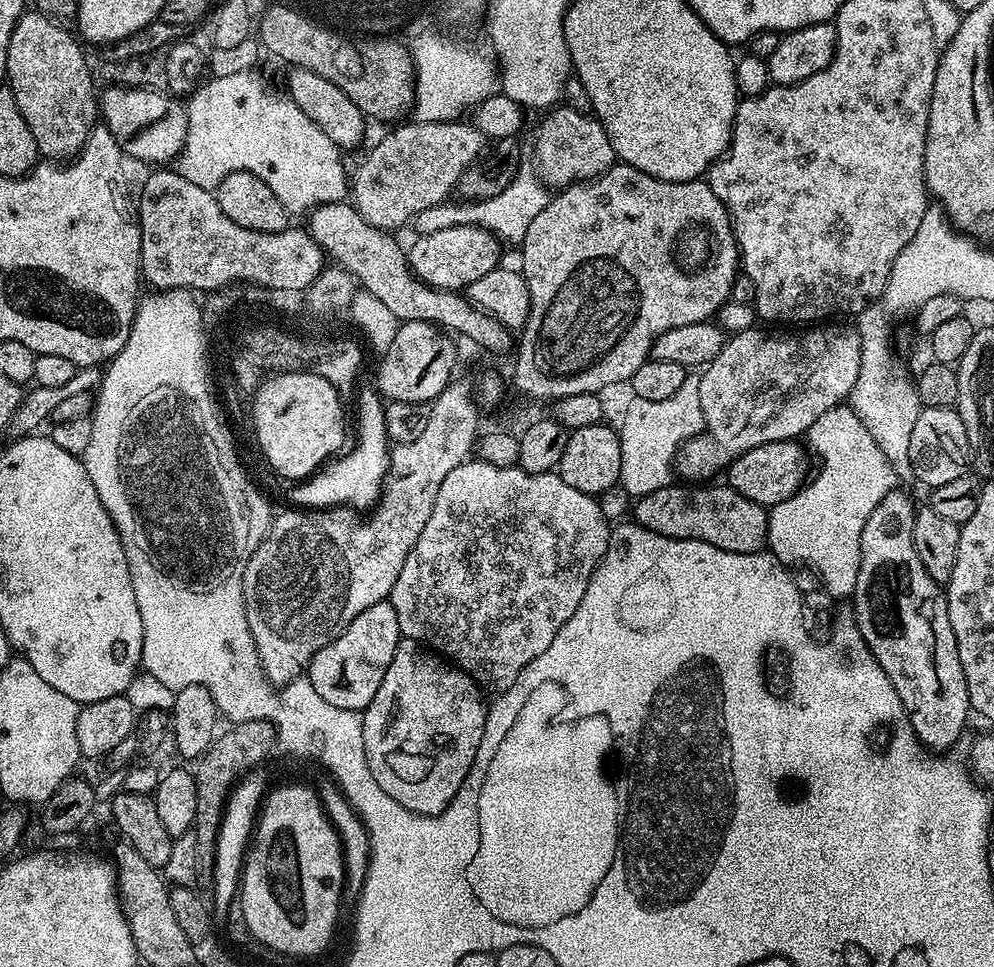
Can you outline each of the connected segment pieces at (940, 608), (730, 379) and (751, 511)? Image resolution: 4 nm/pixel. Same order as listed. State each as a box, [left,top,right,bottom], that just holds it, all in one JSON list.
[[851,490,970,750],[676,322,861,482],[634,486,769,554]]

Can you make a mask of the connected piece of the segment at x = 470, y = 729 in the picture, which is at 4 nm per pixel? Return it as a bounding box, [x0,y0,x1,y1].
[360,638,488,816]

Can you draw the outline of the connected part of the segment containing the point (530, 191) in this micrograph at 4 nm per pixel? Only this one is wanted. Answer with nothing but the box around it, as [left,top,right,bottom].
[414,170,550,241]

